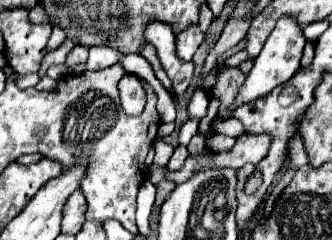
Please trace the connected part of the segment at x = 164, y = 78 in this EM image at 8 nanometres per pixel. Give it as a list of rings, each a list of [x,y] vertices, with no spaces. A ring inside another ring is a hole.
[[[147,43],[143,48],[141,49],[141,56],[145,57],[151,64],[156,77],[161,81],[162,85],[169,91],[169,93],[176,97],[172,90],[172,83],[170,79],[168,78],[167,74],[165,73],[163,67],[161,66],[161,63],[158,59],[157,52],[155,47],[151,45],[150,43]]]

